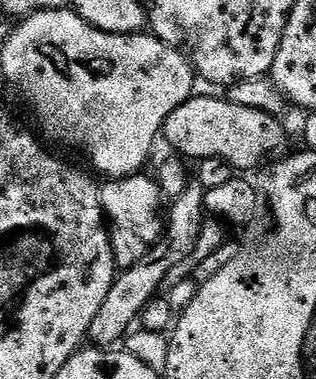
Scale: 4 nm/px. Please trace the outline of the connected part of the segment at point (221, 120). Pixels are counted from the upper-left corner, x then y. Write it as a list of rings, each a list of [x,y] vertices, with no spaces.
[[[191,96],[187,102],[180,104],[176,112],[168,116],[164,127],[164,142],[171,146],[183,159],[219,158],[228,160],[235,171],[254,170],[269,154],[277,155],[286,142],[281,121],[271,114],[256,108],[234,104],[226,96],[220,98],[198,98]]]

